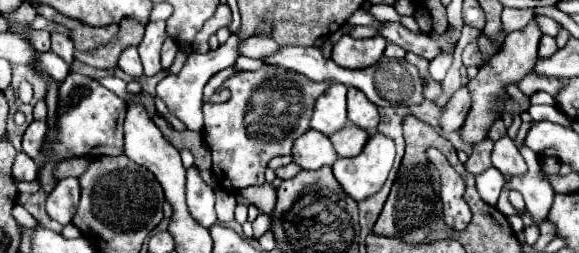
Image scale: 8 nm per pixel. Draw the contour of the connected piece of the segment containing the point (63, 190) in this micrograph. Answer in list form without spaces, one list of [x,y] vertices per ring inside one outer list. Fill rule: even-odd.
[[[66,178],[54,186],[54,190],[46,198],[46,212],[52,220],[62,226],[72,222],[72,216],[78,208],[80,200],[80,184],[78,178]]]

